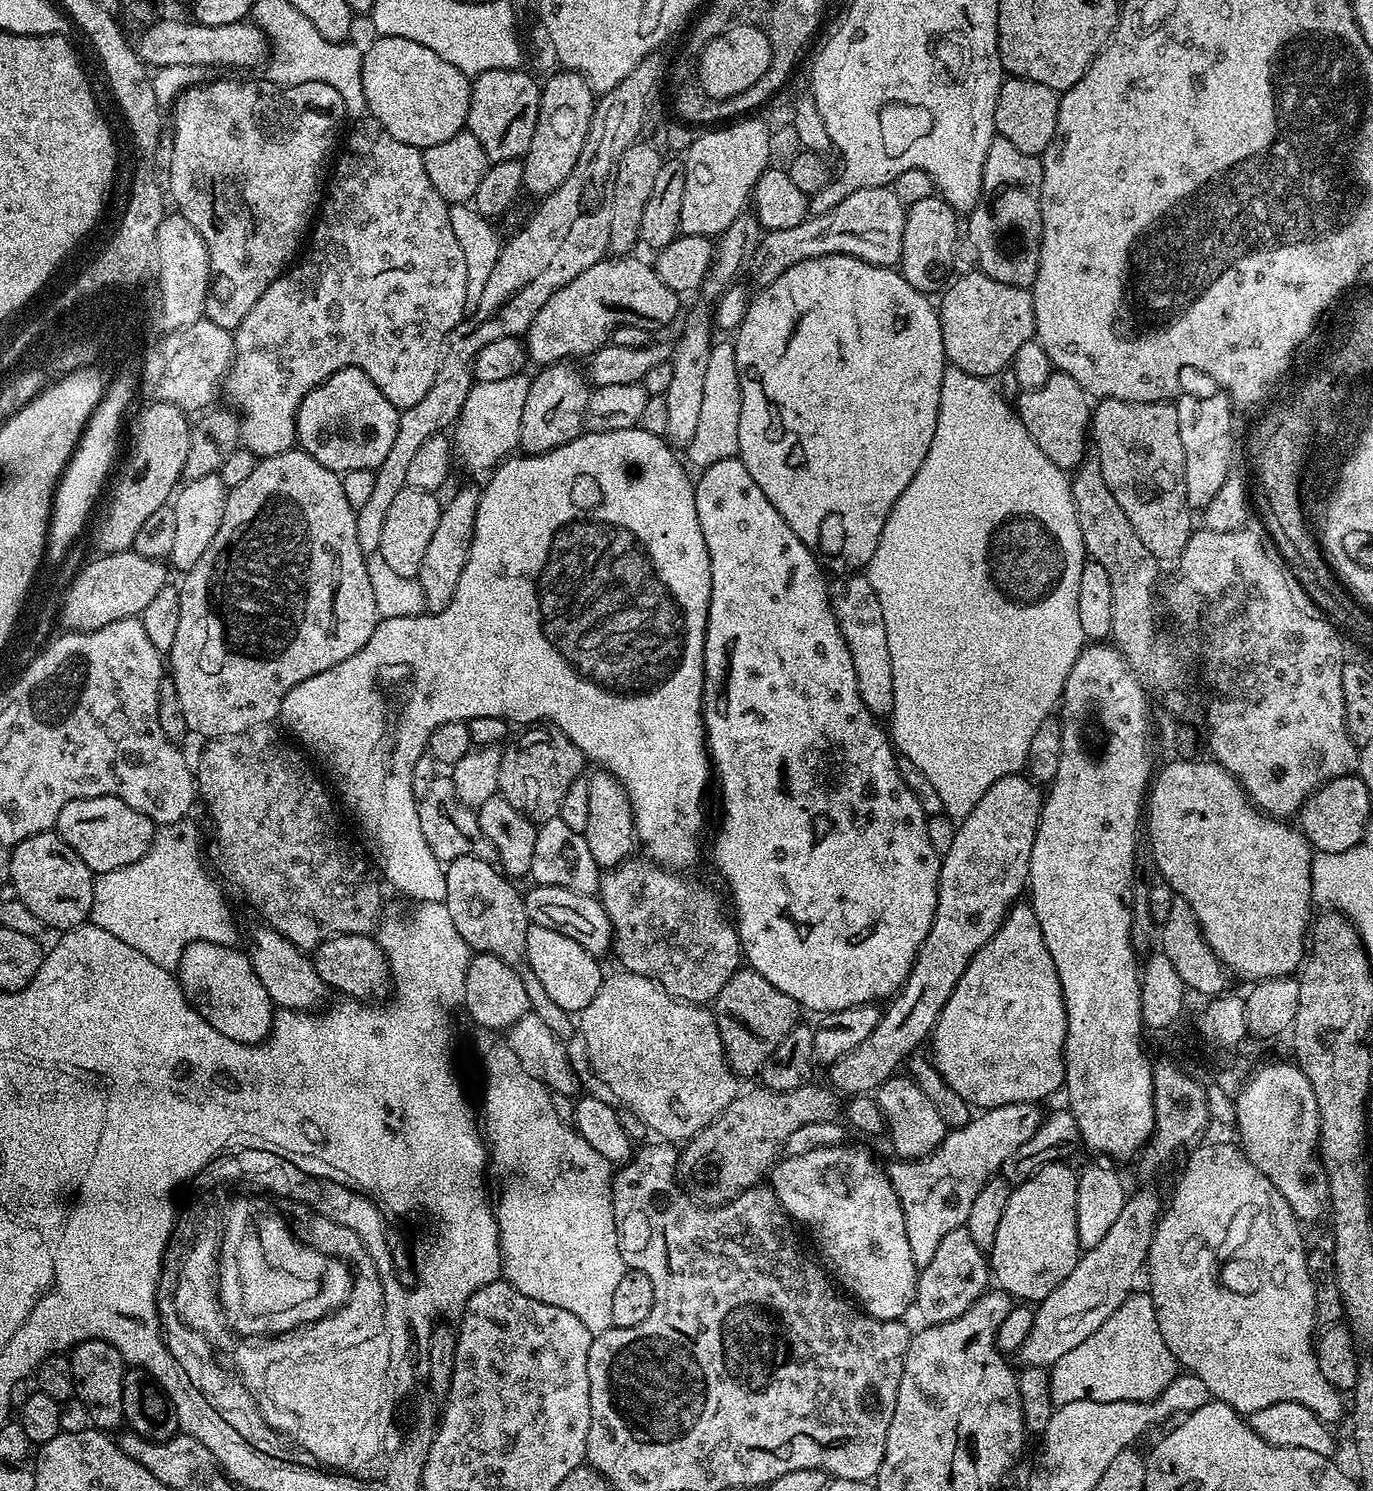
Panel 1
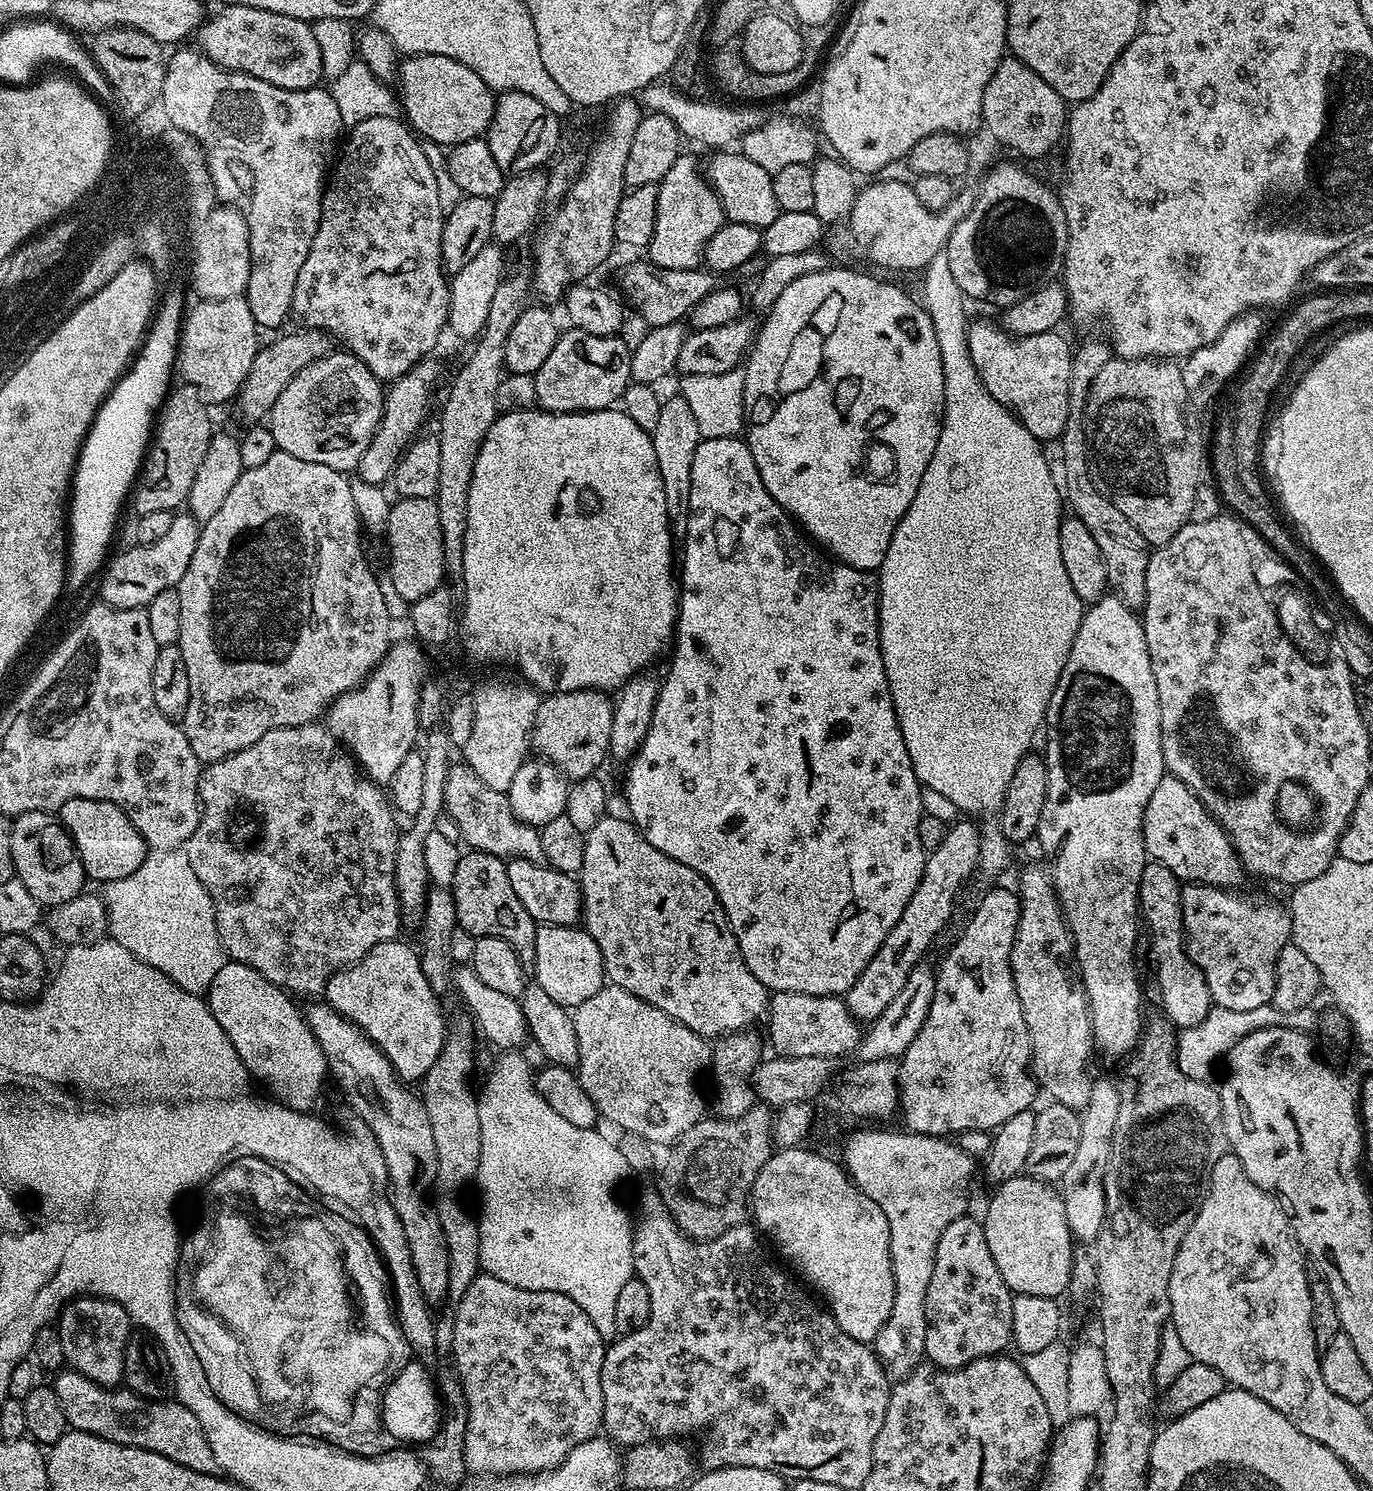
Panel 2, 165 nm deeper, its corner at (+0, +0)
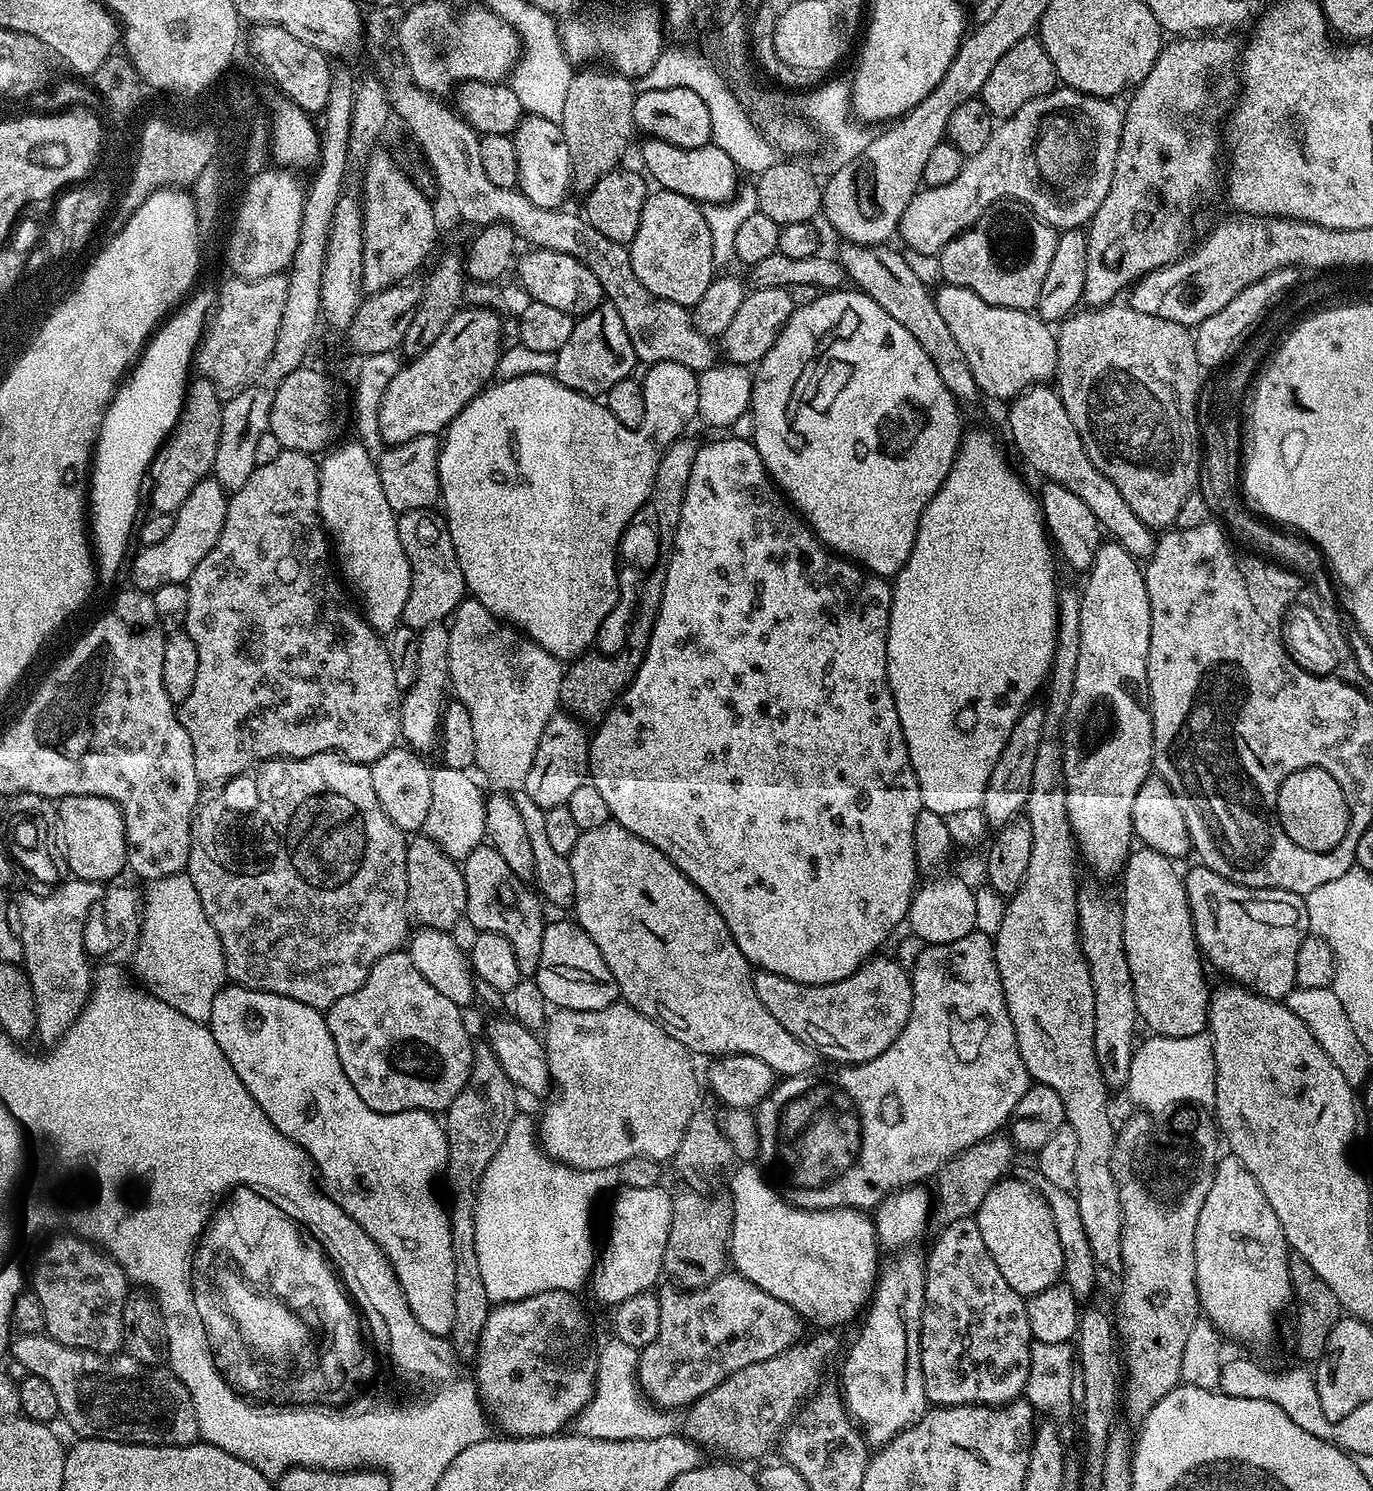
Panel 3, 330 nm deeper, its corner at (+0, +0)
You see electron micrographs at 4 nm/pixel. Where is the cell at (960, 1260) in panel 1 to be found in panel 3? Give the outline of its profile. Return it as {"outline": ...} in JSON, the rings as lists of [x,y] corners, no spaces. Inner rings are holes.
{"outline":[[[973,1217],[958,1218],[939,1231],[924,1262],[920,1357],[926,1398],[929,1405],[942,1408],[959,1404],[1008,1404],[1025,1391],[1030,1374],[1033,1339],[1025,1297],[1019,1296],[1010,1282],[1002,1278],[1002,1270],[994,1266],[994,1258],[990,1258],[990,1250],[982,1242],[982,1230],[978,1230]]]}

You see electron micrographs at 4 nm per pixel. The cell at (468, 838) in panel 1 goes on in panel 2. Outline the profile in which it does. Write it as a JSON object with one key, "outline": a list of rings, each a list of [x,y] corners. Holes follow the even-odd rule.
{"outline":[[[463,762],[453,763],[446,778],[444,812],[447,819],[455,825],[459,839],[468,843],[473,852],[494,854],[507,862],[513,858],[529,860],[532,864],[547,865],[548,859],[542,850],[542,838],[539,831],[529,824],[523,824],[510,810],[507,792],[490,790],[470,765]],[[461,836],[461,837],[460,837]]]}

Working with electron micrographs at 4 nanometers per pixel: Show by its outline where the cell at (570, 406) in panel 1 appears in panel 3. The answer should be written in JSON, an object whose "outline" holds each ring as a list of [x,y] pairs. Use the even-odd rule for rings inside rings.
{"outline":[[[607,302],[590,310],[590,314],[579,317],[574,330],[570,330],[566,346],[559,348],[555,354],[554,375],[557,382],[583,396],[593,398],[603,397],[610,386],[614,386],[614,382],[629,379],[633,375],[632,367],[637,367],[638,364],[634,346],[630,346],[630,334],[626,334],[626,326],[622,326],[622,317]]]}

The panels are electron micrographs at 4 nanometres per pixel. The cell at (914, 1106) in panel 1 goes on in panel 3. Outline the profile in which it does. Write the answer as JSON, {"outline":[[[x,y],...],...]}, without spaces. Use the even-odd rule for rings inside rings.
{"outline":[[[609,822],[581,832],[570,859],[574,870],[575,923],[598,946],[606,966],[610,966],[610,974],[614,974],[623,1003],[658,1021],[693,1054],[701,1052],[707,1058],[759,1058],[780,1078],[806,1074],[817,1067],[818,1053],[798,1042],[762,1006],[752,981],[753,965],[738,950],[722,914],[666,854],[630,834],[621,824]]]}

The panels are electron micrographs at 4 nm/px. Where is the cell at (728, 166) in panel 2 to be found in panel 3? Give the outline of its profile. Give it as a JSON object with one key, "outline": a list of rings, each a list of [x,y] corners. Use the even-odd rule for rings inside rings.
{"outline":[[[648,138],[643,142],[645,144],[640,148],[643,171],[647,179],[663,191],[682,194],[701,205],[726,203],[736,194],[738,169],[729,155],[715,144],[709,142],[701,148],[679,148],[665,140]]]}

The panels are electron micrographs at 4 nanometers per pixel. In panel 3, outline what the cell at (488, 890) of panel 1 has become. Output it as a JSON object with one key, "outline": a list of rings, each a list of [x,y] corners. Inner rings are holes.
{"outline":[[[488,842],[482,843],[462,862],[462,871],[466,882],[468,921],[481,932],[502,934],[502,938],[514,946],[520,973],[534,974],[542,958],[542,934],[546,923],[541,897],[520,880],[510,866],[506,866],[506,858],[502,858],[502,854]]]}

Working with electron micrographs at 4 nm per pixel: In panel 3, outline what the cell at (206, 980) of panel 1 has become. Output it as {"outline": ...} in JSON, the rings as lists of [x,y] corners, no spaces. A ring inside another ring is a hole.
{"outline":[[[229,983],[220,989],[220,993],[214,998],[214,1006],[210,1006],[210,1018],[206,1022],[208,1029],[214,1034],[214,1042],[218,1042],[218,1050],[226,1054],[226,1062],[234,1066],[234,1074],[242,1078],[242,1086],[250,1090],[254,1102],[262,1106],[262,1114],[270,1118],[272,1127],[282,1130],[290,1142],[302,1146],[302,1150],[308,1152],[308,1157],[316,1165],[319,1179],[323,1187],[327,1189],[327,1196],[336,1203],[339,1211],[345,1212],[367,1236],[374,1241],[376,1247],[384,1253],[390,1262],[390,1266],[397,1275],[398,1282],[401,1283],[402,1292],[406,1302],[409,1303],[409,1310],[418,1320],[418,1326],[426,1330],[432,1336],[447,1337],[454,1325],[454,1252],[451,1250],[451,1226],[449,1224],[449,1213],[446,1208],[436,1201],[436,1196],[432,1193],[432,1183],[436,1179],[440,1180],[448,1162],[448,1142],[445,1132],[445,1125],[431,1112],[424,1112],[421,1108],[415,1108],[409,1112],[375,1112],[358,1098],[358,1090],[350,1086],[350,1078],[346,1078],[346,1070],[342,1070],[342,1062],[338,1062],[338,1046],[334,1046],[334,1038],[330,1038],[330,1030],[325,1013],[319,1008],[311,1008],[302,1002],[294,1002],[294,998],[286,998],[278,994],[269,992],[259,992],[253,988],[243,988],[241,984]]]}

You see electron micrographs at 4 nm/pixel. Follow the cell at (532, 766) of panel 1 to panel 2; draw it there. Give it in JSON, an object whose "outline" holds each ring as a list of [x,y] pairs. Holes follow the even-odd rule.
{"outline":[[[590,688],[545,695],[534,714],[530,733],[530,744],[535,755],[553,764],[569,781],[596,776],[596,767],[609,759],[613,705],[614,700],[609,693]]]}

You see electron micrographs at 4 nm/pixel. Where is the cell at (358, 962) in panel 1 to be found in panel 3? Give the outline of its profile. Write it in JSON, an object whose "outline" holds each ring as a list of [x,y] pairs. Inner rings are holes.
{"outline":[[[404,950],[391,952],[382,957],[370,970],[366,982],[362,982],[362,986],[358,986],[358,990],[354,990],[354,994],[346,994],[342,998],[338,998],[338,1002],[334,1002],[326,1009],[330,1038],[334,1038],[334,1046],[338,1046],[338,1062],[342,1062],[342,1070],[346,1070],[346,1078],[350,1078],[350,1086],[354,1086],[354,1090],[358,1090],[358,1098],[362,1098],[362,1102],[366,1102],[366,1106],[370,1106],[370,1110],[387,1113],[409,1112],[415,1108],[421,1108],[424,1112],[433,1114],[447,1112],[454,1098],[458,1097],[470,1078],[474,1040],[468,1037],[468,1028],[464,1025],[464,1015],[465,1013],[458,1005],[450,1002],[450,998],[444,997],[443,994],[438,994],[438,990],[434,990],[434,986],[430,986],[430,982],[426,982],[426,978],[422,978],[422,974],[418,974],[418,966],[414,966],[414,962]]]}

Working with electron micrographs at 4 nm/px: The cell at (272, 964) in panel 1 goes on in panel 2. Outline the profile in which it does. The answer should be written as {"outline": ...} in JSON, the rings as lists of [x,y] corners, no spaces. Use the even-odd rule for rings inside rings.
{"outline":[[[326,1002],[309,1004],[312,1005],[306,1008],[306,1019],[318,1046],[322,1046],[331,1079],[336,1079],[349,1106],[382,1150],[388,1171],[387,1183],[393,1192],[390,1196],[392,1211],[404,1228],[412,1269],[416,1271],[416,1281],[424,1299],[429,1305],[443,1305],[450,1286],[450,1254],[430,1195],[436,1182],[438,1150],[434,1150],[434,1133],[424,1101],[408,1089],[411,1087],[396,1075],[392,1063],[356,1024],[339,1016]]]}

